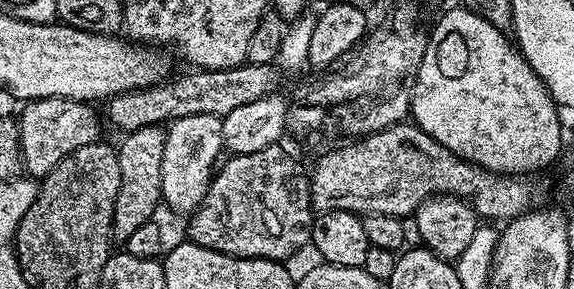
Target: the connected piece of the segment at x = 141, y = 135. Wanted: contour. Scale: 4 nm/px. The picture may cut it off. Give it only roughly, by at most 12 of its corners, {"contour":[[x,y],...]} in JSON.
{"contour":[[165,127],[121,137],[115,241],[163,203]]}

